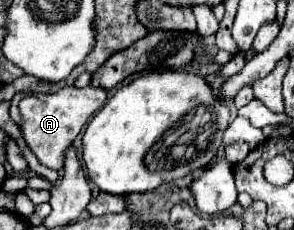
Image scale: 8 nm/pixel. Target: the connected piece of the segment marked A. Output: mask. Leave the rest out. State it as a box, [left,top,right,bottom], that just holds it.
[19,86,107,170]

